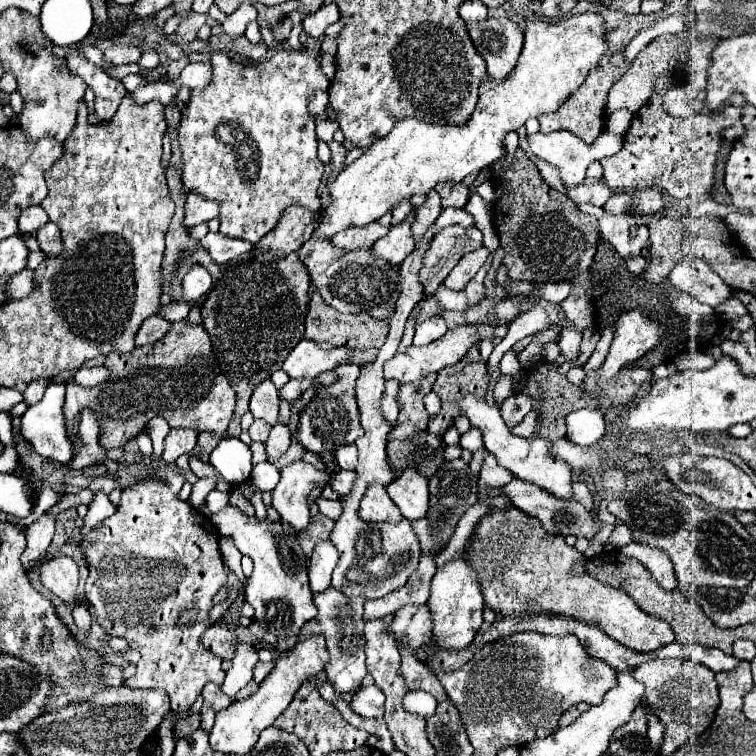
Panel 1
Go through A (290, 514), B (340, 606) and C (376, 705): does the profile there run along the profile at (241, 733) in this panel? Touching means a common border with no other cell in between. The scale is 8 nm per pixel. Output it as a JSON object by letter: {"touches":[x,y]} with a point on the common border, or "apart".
{"A":"apart","B":{"touches":[325,645]},"C":"apart"}

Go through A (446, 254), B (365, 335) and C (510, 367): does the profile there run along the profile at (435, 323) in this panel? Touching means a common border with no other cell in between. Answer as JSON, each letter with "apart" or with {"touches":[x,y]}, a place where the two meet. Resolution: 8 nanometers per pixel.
{"A":"apart","B":"apart","C":"apart"}

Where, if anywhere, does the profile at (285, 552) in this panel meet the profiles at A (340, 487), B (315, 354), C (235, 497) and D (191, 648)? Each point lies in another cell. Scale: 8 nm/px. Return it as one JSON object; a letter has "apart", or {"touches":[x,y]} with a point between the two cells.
{"A":"apart","B":"apart","C":{"touches":[240,510]},"D":{"touches":[214,526]}}

